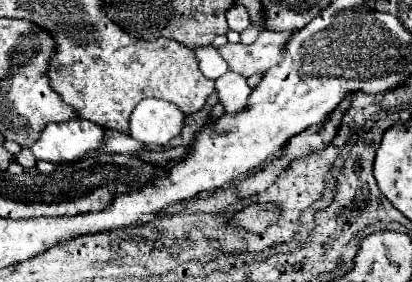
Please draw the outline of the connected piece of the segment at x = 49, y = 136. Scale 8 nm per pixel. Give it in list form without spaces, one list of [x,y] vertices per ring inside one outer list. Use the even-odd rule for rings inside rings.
[[[72,119],[48,125],[38,143],[34,143],[32,153],[36,159],[66,167],[100,151],[104,145],[106,137],[102,127],[86,119]]]

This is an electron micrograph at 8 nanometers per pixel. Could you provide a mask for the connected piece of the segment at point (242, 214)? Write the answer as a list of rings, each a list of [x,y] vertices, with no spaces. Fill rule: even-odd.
[[[254,203],[238,213],[234,213],[232,219],[228,219],[228,225],[232,227],[242,227],[246,231],[252,233],[264,233],[270,225],[278,223],[282,217],[282,209],[280,207],[262,207],[260,203]]]

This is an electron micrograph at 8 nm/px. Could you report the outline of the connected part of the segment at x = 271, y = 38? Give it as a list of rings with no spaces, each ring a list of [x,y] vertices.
[[[260,31],[258,39],[250,45],[227,43],[217,50],[234,73],[244,77],[252,77],[256,73],[264,75],[270,67],[276,67],[278,61],[284,59],[284,51],[292,35],[294,31]]]

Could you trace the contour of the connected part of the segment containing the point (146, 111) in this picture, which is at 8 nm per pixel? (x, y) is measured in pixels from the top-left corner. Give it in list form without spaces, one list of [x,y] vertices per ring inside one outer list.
[[[144,99],[130,117],[130,135],[144,143],[164,147],[182,133],[186,113],[164,99]]]

